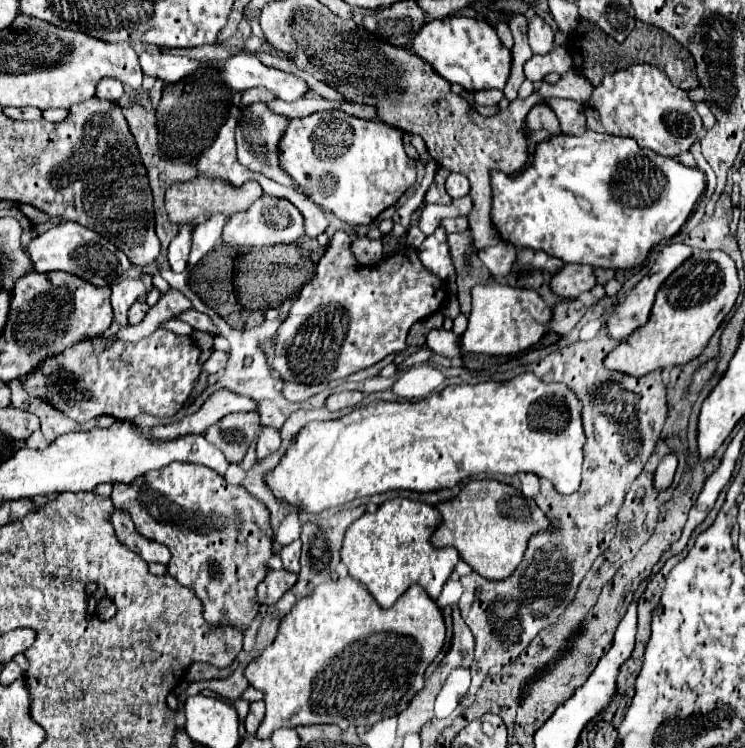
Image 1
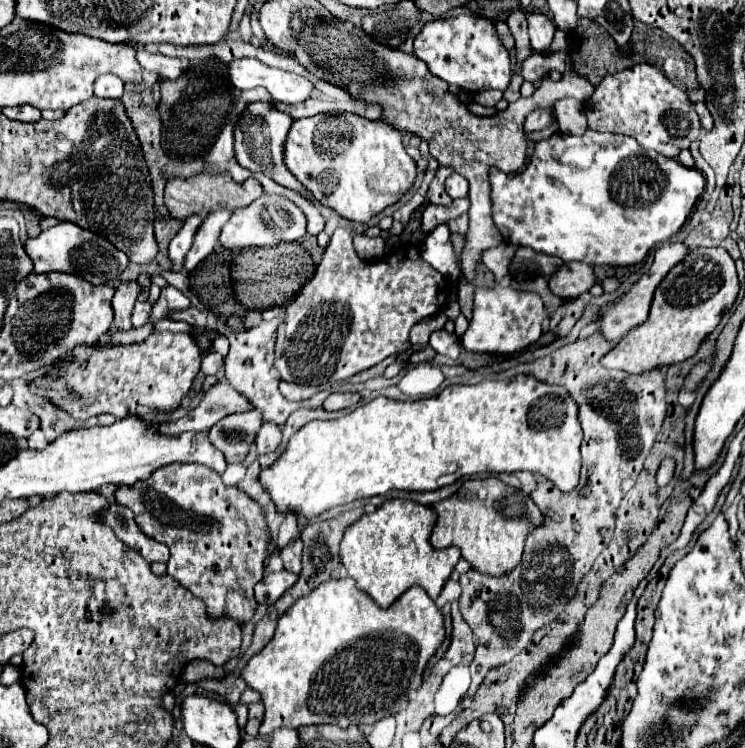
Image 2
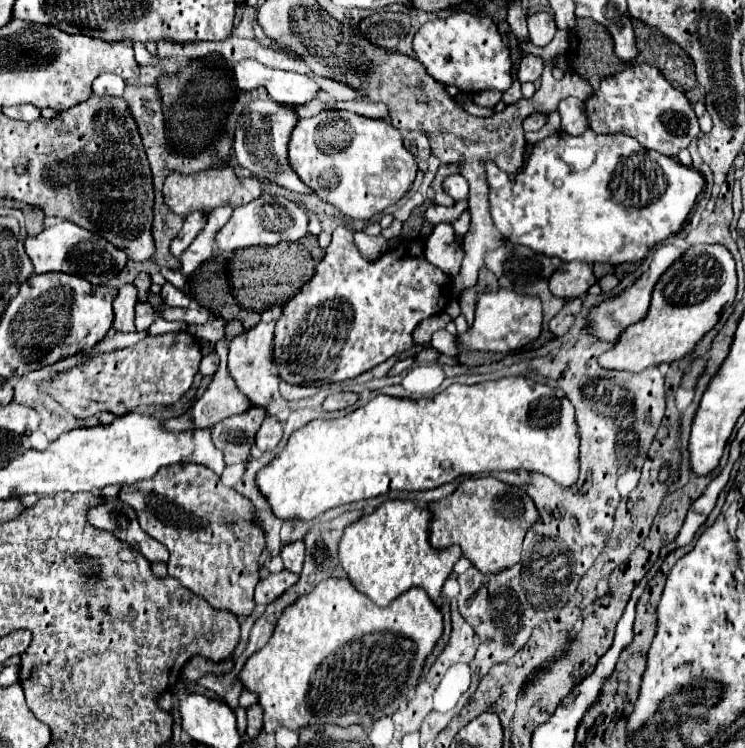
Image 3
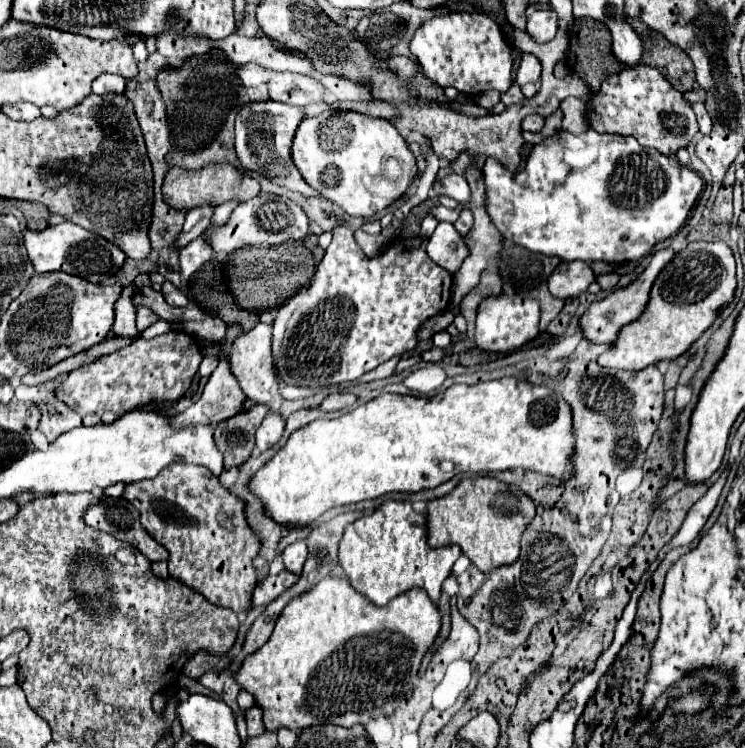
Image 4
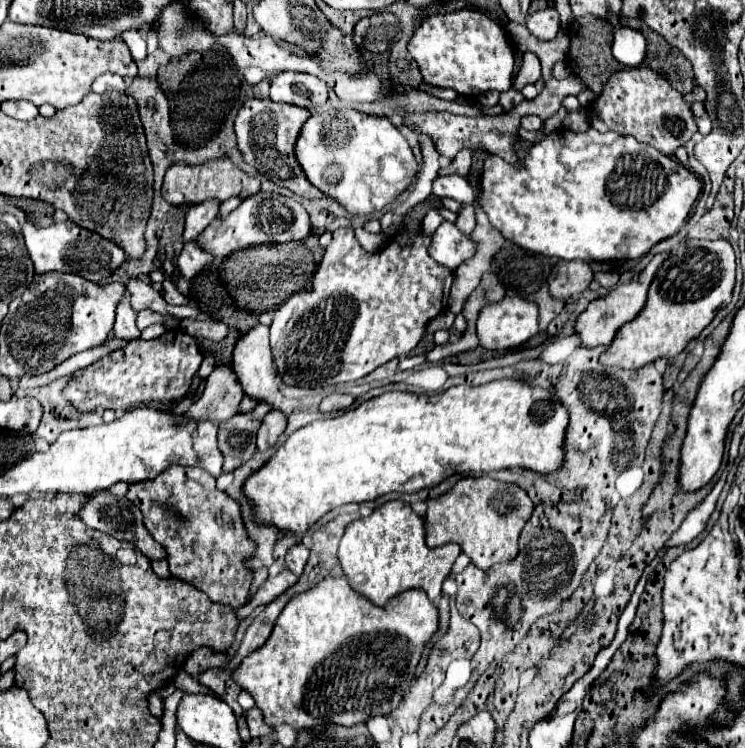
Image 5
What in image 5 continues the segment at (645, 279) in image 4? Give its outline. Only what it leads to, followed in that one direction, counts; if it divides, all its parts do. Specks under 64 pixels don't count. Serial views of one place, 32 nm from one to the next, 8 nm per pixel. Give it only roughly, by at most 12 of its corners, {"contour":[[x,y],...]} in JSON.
{"contour":[[670,252],[638,278],[588,304],[576,320],[584,346],[610,346],[640,314],[650,282]]}

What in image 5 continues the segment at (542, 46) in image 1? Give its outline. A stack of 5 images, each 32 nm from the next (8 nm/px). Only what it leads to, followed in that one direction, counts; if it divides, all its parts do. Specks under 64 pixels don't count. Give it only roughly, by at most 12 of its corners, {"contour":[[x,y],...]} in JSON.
{"contour":[[548,6],[528,16],[526,28],[538,40],[552,40],[560,28]]}

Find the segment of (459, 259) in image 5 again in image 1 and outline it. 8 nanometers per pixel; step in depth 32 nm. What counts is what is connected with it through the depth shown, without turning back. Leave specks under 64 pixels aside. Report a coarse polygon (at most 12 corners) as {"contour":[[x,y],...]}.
{"contour":[[438,228],[420,248],[426,270],[444,282],[456,272],[446,248],[446,230]]}

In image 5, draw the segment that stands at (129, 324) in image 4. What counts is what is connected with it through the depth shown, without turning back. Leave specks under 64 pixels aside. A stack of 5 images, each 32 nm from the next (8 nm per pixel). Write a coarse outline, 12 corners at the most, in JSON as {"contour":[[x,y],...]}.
{"contour":[[128,292],[116,308],[112,336],[126,342],[140,338]]}

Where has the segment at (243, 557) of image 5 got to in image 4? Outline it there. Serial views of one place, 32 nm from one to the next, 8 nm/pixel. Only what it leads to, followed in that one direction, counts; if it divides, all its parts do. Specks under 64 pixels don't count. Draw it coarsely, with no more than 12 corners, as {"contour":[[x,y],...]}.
{"contour":[[172,464],[122,498],[170,576],[236,614],[262,542],[246,502]]}

